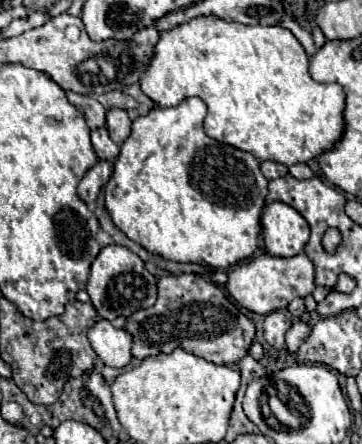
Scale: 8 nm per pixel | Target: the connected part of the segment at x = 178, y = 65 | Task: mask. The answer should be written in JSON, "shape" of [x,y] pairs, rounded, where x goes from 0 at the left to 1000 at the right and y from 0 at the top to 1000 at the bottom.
{"shape":[[[575,36],[575,41],[541,41],[541,45],[525,45],[519,54],[503,54],[497,63],[481,63],[475,72],[448,72],[442,77],[442,90],[425,108],[425,135],[420,144],[409,149],[409,162],[398,167],[398,180],[387,180],[387,194],[398,203],[398,212],[425,225],[436,239],[448,243],[464,243],[464,239],[492,239],[503,225],[514,221],[530,221],[530,216],[547,216],[569,230],[575,239],[575,257],[564,266],[564,297],[602,315],[602,320],[619,320],[619,324],[635,324],[657,338],[674,338],[674,342],[691,342],[707,360],[718,365],[768,365],[768,369],[785,369],[785,374],[812,374],[812,369],[845,369],[851,360],[867,360],[878,356],[884,347],[917,338],[950,306],[950,293],[956,293],[956,270],[950,270],[950,239],[956,239],[956,212],[950,212],[950,198],[939,189],[890,189],[890,185],[873,185],[856,162],[851,162],[851,149],[856,149],[856,135],[834,108],[834,99],[818,90],[818,81],[779,63],[779,59],[674,59],[674,54],[641,54],[641,50],[619,50],[597,36]]]}

